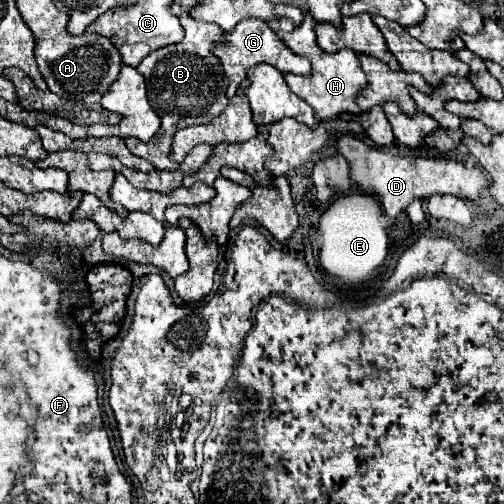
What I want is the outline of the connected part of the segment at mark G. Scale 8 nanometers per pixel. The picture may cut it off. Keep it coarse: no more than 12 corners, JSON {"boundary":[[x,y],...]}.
{"boundary":[[240,22],[216,46],[234,98],[248,70],[270,64],[310,76],[310,62],[292,54],[266,22]]}

